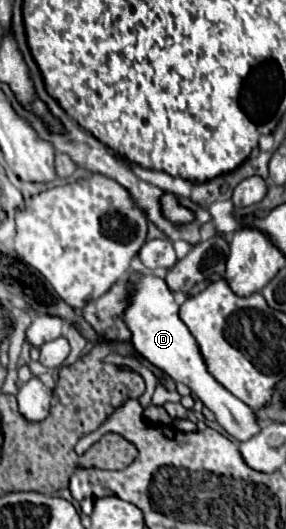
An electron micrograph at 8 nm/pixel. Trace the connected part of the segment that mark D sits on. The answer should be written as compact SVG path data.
M138 270L128 274L128 306L124 308L122 320L132 332L132 344L136 352L144 356L148 362L152 362L156 368L160 368L164 374L168 374L174 382L184 382L186 386L190 386L190 390L204 402L204 406L208 406L216 414L218 424L230 436L234 436L238 442L244 442L250 440L256 432L260 432L252 408L246 406L242 400L238 400L234 394L230 394L206 370L198 344L190 334L190 330L186 328L186 324L180 320L174 294L162 278L142 274Z

